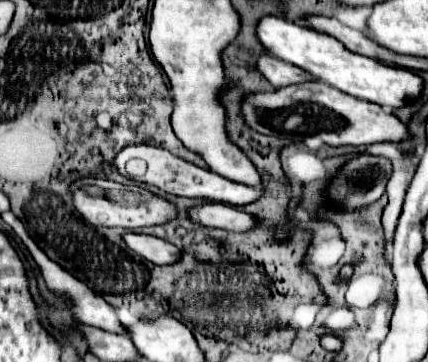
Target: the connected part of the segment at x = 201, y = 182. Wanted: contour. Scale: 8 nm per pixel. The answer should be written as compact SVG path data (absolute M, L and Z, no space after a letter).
M128 144L114 156L114 166L124 178L130 178L130 180L146 184L146 186L156 186L174 196L206 198L212 202L222 202L222 204L232 204L232 206L254 202L260 196L260 190L238 184L238 182L230 182L230 180L222 178L220 174L216 174L212 170L204 170L192 162L186 162L160 146Z

